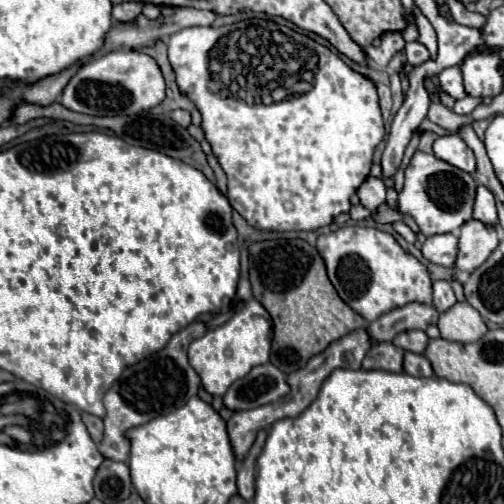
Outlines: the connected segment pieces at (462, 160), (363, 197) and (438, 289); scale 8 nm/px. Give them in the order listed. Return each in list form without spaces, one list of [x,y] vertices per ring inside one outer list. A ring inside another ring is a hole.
[[[460,135],[440,137],[434,143],[434,155],[466,173],[476,171],[476,157],[472,155],[472,149],[464,143],[464,139]]]
[[[368,177],[358,189],[358,197],[366,209],[378,209],[380,205],[384,205],[386,203],[386,187],[384,187],[382,179]]]
[[[438,279],[438,281],[432,283],[432,287],[434,287],[434,307],[436,307],[436,311],[442,313],[442,311],[446,311],[448,307],[452,307],[456,303],[454,291],[452,291],[448,281]]]

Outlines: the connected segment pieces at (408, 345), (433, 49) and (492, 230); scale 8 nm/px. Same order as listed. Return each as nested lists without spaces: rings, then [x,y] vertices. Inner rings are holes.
[[[402,331],[400,335],[396,335],[396,339],[392,341],[394,345],[402,347],[404,351],[414,351],[414,353],[424,353],[428,347],[428,335],[424,331]]]
[[[418,5],[412,7],[412,15],[414,15],[416,27],[418,27],[418,43],[422,43],[430,51],[430,59],[436,59],[436,55],[438,55],[438,37],[436,37],[436,31],[434,31],[432,23],[426,19],[426,15],[420,11]]]
[[[478,219],[466,221],[460,231],[460,255],[456,259],[456,267],[472,273],[492,255],[498,243],[500,237],[496,227],[490,227]]]

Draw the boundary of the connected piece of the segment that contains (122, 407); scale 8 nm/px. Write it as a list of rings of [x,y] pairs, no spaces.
[[[190,323],[186,329],[172,335],[170,343],[162,351],[124,369],[124,375],[120,375],[120,379],[116,379],[116,383],[112,383],[112,387],[104,395],[104,407],[106,407],[104,427],[106,429],[104,429],[104,439],[98,445],[100,453],[104,457],[126,463],[130,459],[130,439],[126,437],[128,429],[148,423],[150,419],[154,419],[158,415],[166,415],[166,413],[182,407],[192,395],[198,393],[200,377],[190,367],[190,363],[186,359],[186,349],[194,339],[202,337],[204,331],[206,331],[206,327],[202,323]]]

